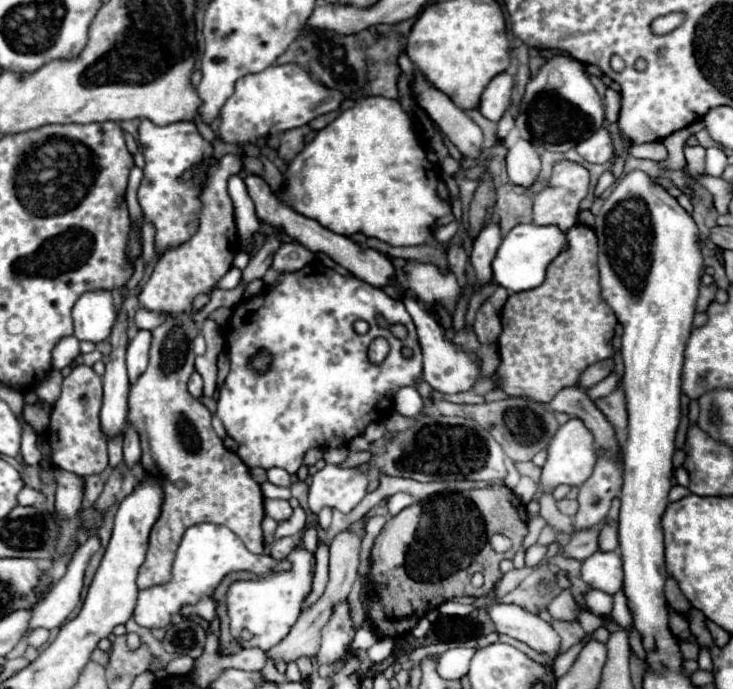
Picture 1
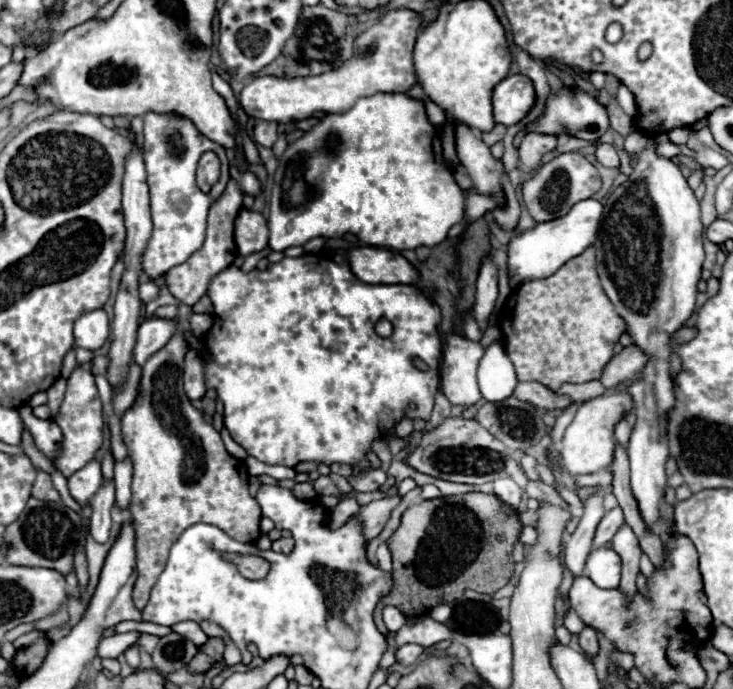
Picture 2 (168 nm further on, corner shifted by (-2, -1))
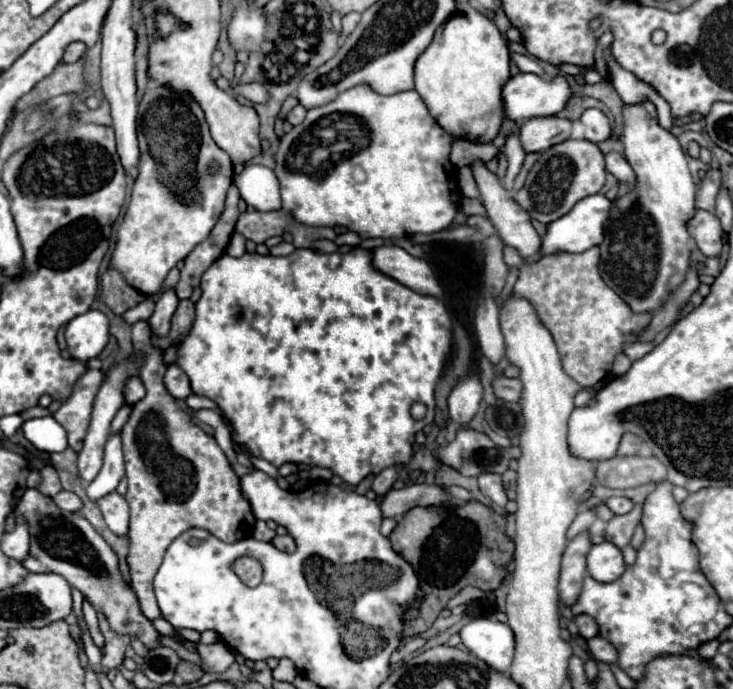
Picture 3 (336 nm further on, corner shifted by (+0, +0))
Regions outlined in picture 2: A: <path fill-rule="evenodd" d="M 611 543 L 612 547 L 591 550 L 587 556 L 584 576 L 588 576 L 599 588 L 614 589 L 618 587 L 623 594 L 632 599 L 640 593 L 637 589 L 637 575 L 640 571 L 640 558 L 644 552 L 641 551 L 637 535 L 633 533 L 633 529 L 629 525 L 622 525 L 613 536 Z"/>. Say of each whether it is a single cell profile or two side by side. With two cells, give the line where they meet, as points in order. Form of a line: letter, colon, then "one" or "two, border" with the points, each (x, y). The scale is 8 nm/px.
A: two, border (612, 547), (621, 560), (618, 587)

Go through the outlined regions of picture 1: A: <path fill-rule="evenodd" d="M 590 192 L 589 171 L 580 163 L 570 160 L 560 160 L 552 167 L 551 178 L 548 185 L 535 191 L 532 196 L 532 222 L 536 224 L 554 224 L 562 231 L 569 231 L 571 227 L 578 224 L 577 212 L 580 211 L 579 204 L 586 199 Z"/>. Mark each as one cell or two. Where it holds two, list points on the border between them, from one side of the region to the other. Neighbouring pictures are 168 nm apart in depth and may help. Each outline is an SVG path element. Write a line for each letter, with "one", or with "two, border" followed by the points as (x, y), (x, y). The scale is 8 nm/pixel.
A: one

